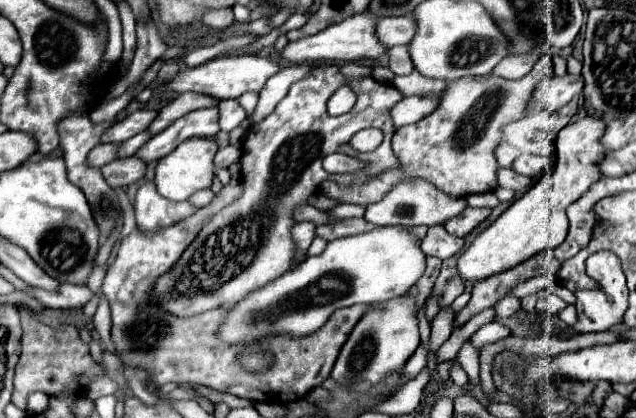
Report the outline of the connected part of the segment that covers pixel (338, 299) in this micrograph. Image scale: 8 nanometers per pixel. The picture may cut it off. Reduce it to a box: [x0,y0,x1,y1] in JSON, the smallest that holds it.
[220,226,426,344]

